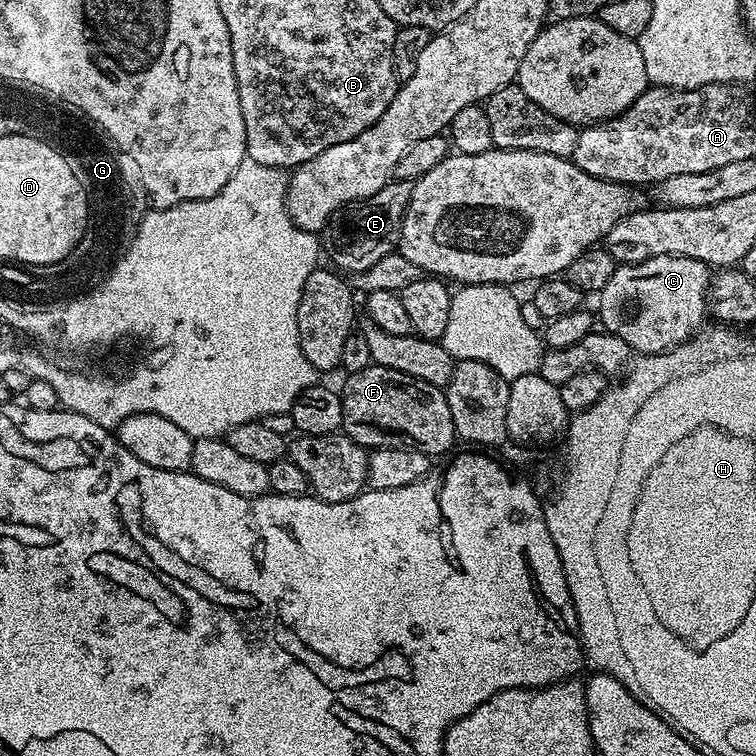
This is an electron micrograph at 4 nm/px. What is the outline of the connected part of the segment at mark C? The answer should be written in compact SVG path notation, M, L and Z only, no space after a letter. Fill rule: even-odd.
M660 256L652 257L646 261L638 261L637 264L623 264L621 263L614 270L613 276L610 278L610 282L606 282L606 286L598 294L598 300L600 300L600 316L598 312L598 320L602 323L603 331L613 332L618 338L622 338L622 342L626 342L629 349L636 354L655 354L657 352L669 352L670 349L676 348L679 344L685 344L693 336L697 335L701 331L699 329L704 324L704 316L709 315L708 311L708 282L710 279L710 268L707 264L704 264L700 260L695 260L690 257L682 256Z

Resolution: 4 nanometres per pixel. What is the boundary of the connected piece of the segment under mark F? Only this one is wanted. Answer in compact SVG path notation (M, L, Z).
M373 363L368 364L366 370L351 373L347 379L340 398L347 435L356 438L360 428L381 428L384 432L405 436L411 447L425 452L429 458L453 451L452 443L457 443L458 437L443 388L430 386L430 382L422 382L422 378L410 378L410 374L402 374L402 370L390 370L390 366Z

